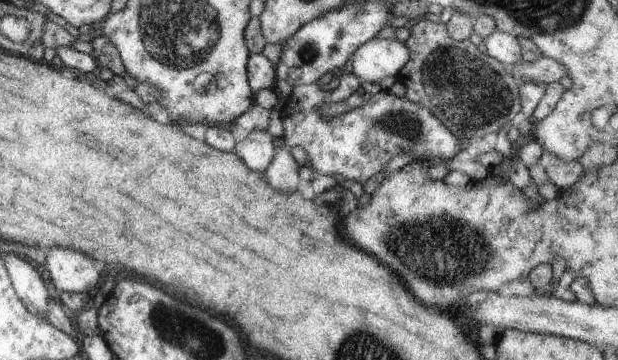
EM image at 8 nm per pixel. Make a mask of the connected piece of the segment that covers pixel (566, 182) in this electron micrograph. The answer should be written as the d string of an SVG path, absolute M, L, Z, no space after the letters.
M546 149L542 151L538 165L544 168L557 191L568 189L574 183L578 183L585 171L579 161L564 161Z

